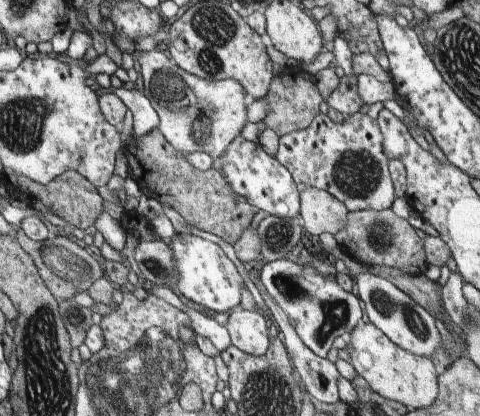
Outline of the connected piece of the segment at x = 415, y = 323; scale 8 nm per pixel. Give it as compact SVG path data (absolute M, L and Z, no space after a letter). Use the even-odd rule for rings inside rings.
M359 271L353 276L353 280L357 282L358 298L363 302L363 308L367 312L365 319L382 330L385 336L399 348L412 355L431 359L442 342L434 316L385 277L380 277L369 271Z

